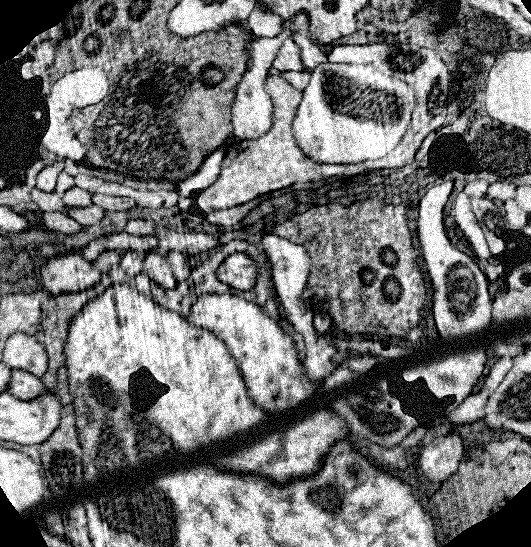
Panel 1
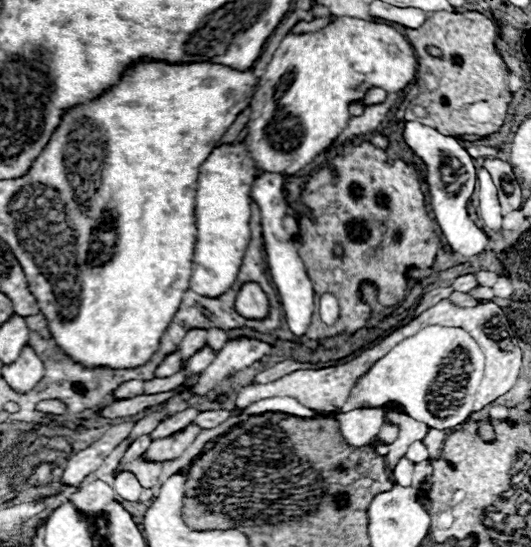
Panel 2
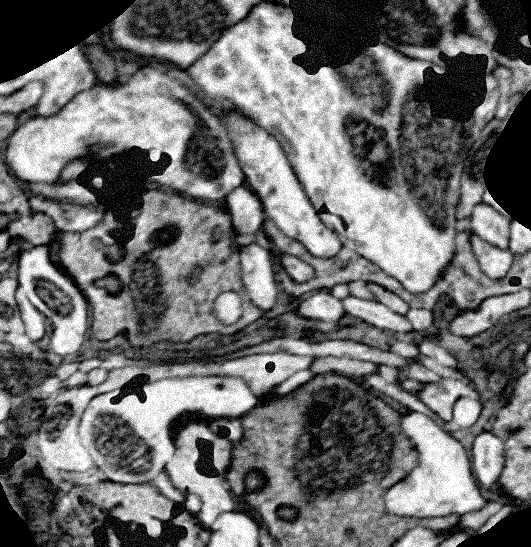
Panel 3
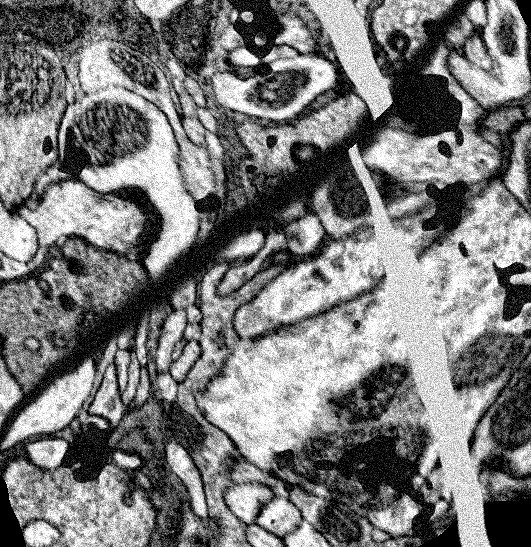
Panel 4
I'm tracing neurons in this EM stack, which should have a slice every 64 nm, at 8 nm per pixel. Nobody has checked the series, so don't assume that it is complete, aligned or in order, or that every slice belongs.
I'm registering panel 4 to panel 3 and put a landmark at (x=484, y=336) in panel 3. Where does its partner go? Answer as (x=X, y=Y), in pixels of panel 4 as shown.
(x=159, y=461)

